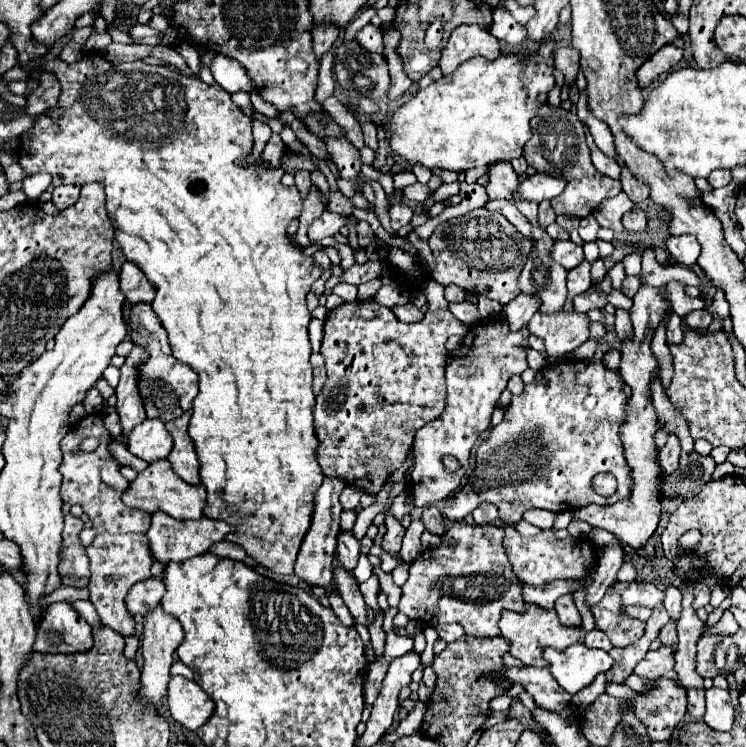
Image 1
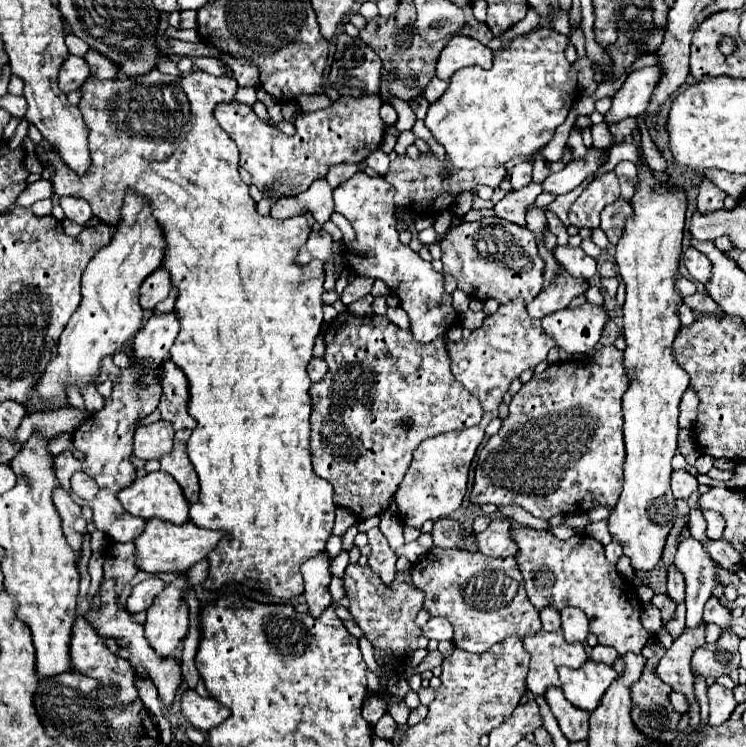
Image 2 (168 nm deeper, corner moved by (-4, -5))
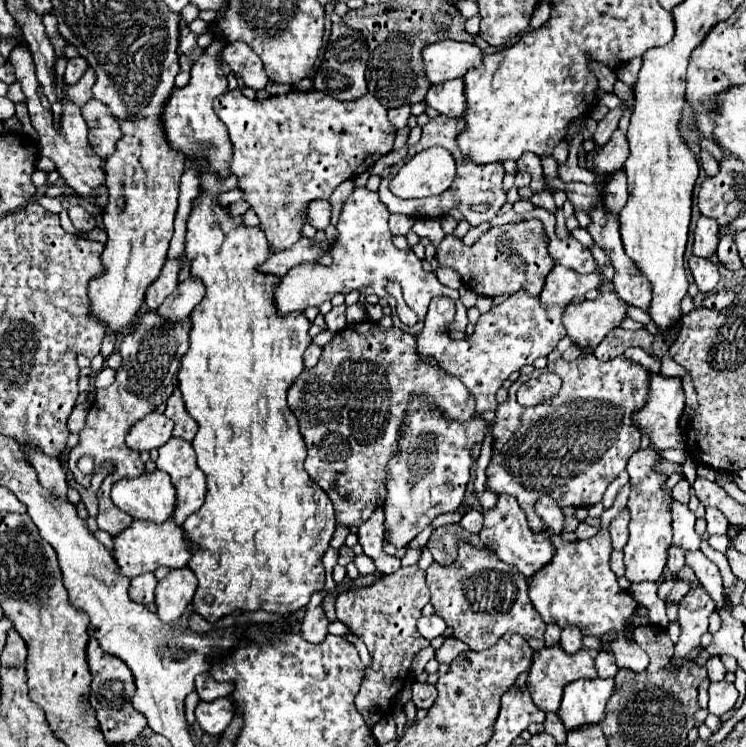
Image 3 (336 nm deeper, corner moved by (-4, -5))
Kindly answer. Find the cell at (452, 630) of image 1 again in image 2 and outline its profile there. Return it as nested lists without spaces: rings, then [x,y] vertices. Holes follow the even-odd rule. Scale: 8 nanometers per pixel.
[[[430,618],[426,622],[426,626],[422,628],[422,632],[428,640],[438,640],[438,642],[442,642],[442,640],[450,642],[454,636],[454,630],[446,618]]]

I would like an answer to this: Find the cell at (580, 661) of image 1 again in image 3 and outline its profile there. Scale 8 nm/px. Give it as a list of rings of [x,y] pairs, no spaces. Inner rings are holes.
[[[612,678],[576,680],[568,684],[558,710],[560,722],[566,726],[566,730],[580,730],[588,724],[600,724],[600,720],[604,720],[604,706],[612,692]]]

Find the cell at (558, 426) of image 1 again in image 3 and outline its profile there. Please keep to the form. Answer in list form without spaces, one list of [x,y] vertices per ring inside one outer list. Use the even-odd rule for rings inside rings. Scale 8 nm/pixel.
[[[584,354],[576,358],[576,362],[566,362],[560,358],[558,362],[548,364],[546,372],[556,372],[562,376],[562,392],[556,398],[532,408],[522,408],[516,402],[516,390],[532,376],[520,376],[508,388],[508,400],[498,404],[492,426],[492,460],[486,470],[486,488],[494,494],[506,492],[514,496],[524,510],[528,524],[532,524],[532,532],[536,534],[548,528],[534,510],[534,504],[540,496],[552,496],[560,508],[592,506],[602,500],[608,484],[618,478],[618,474],[626,468],[632,452],[640,448],[640,430],[636,424],[632,424],[632,412],[636,412],[636,408],[640,408],[640,404],[644,404],[648,398],[648,370],[628,360],[626,356],[616,356],[608,362],[598,360],[594,354]]]

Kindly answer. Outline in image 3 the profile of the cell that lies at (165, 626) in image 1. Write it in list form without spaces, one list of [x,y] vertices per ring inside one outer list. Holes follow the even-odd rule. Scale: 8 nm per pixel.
[[[188,566],[170,570],[170,574],[164,576],[156,586],[156,604],[160,620],[168,624],[178,622],[188,604],[192,602],[196,586],[198,580]]]

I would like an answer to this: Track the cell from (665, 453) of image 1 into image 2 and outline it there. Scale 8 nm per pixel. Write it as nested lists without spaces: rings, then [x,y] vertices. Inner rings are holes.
[[[674,470],[672,472],[672,492],[674,498],[688,498],[692,492],[698,490],[698,480],[688,470]]]

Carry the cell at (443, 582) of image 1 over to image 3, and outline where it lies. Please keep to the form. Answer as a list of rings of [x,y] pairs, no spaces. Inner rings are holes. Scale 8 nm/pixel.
[[[460,540],[458,544],[458,558],[454,564],[450,566],[440,566],[440,564],[432,564],[426,570],[426,582],[432,594],[432,606],[436,610],[436,614],[440,618],[444,618],[444,622],[448,626],[454,628],[454,636],[460,638],[462,642],[466,642],[470,646],[470,650],[486,650],[492,644],[498,642],[498,638],[506,632],[514,632],[520,634],[532,650],[540,650],[544,648],[544,620],[540,620],[540,614],[532,608],[532,602],[528,598],[528,582],[526,578],[518,572],[516,566],[504,564],[502,560],[498,560],[494,556],[494,552],[478,550],[474,548],[468,540]]]

